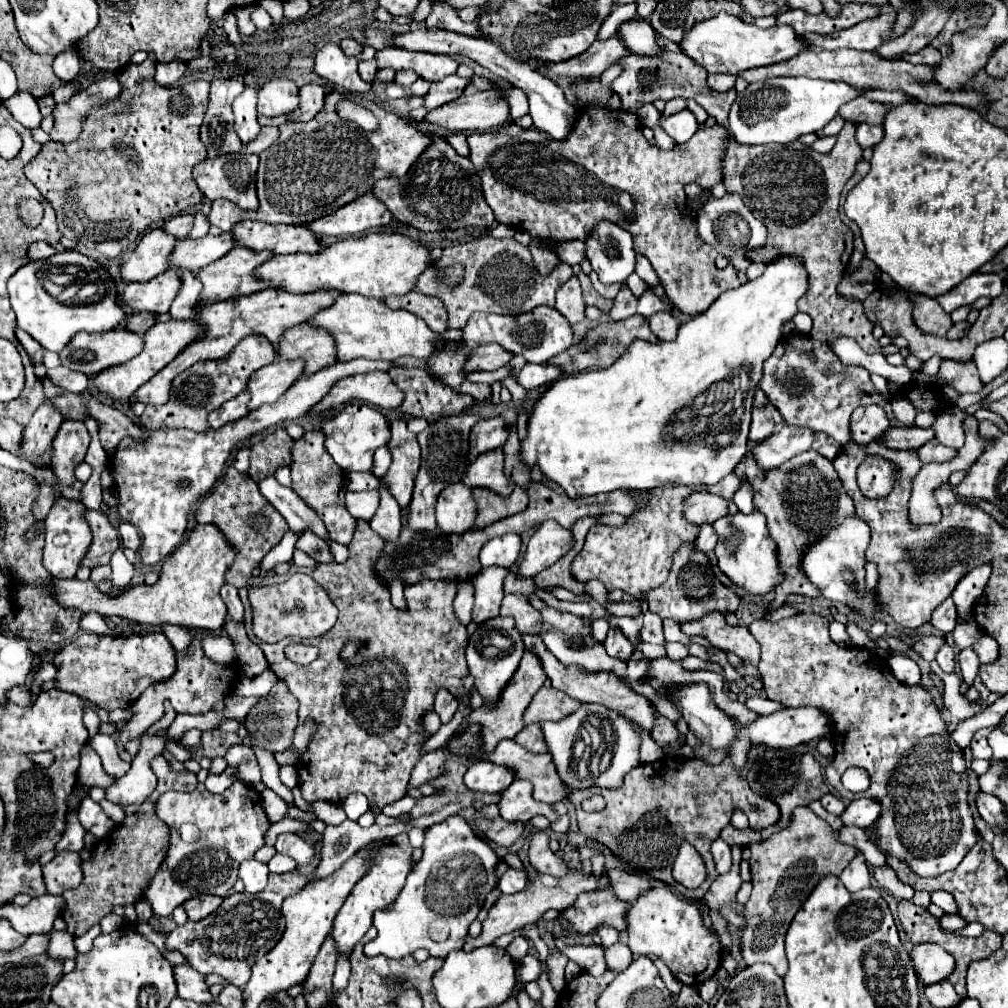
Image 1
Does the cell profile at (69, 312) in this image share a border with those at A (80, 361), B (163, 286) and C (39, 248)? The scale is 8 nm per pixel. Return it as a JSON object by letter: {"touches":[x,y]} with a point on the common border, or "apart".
{"A":{"touches":[90,332]},"B":{"touches":[119,299]},"C":{"touches":[45,258]}}

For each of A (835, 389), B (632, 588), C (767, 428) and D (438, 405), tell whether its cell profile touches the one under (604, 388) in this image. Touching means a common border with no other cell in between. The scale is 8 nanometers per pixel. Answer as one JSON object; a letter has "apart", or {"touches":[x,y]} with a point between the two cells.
{"A":{"touches":[762,371]},"B":{"touches":[675,484]},"C":{"touches":[751,415]},"D":"apart"}

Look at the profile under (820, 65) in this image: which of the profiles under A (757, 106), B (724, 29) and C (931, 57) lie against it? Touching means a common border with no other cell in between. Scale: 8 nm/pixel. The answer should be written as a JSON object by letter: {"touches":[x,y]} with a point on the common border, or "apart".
{"A":{"touches":[812,78]},"B":{"touches":[774,62]},"C":{"touches":[914,63]}}

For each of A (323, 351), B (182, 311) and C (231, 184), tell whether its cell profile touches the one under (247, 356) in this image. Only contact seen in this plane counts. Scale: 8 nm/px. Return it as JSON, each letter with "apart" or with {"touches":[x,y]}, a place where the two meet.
{"A":{"touches":[275,351]},"B":"apart","C":"apart"}

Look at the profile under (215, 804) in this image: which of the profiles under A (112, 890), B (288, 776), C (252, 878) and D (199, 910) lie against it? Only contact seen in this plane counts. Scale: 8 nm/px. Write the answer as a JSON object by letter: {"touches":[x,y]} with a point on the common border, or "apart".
{"A":{"touches":[168,828]},"B":"apart","C":{"touches":[240,865]},"D":{"touches":[203,894]}}

